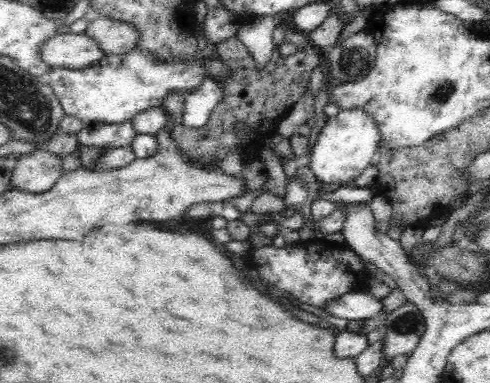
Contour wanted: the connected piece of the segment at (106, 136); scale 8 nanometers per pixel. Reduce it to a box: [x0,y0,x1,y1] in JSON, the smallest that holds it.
[76,120,135,148]

